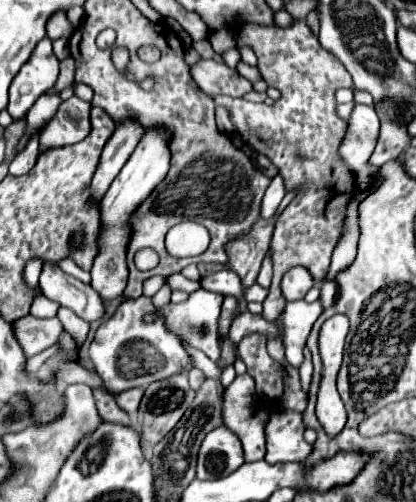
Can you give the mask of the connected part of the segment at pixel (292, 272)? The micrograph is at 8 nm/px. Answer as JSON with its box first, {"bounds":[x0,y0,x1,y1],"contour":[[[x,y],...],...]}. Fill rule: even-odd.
{"bounds":[282,266,314,302],"contour":[[[294,266],[290,268],[284,278],[282,278],[282,294],[288,302],[292,300],[302,300],[306,296],[306,292],[314,286],[314,278],[312,274],[302,268],[302,266]]]}

